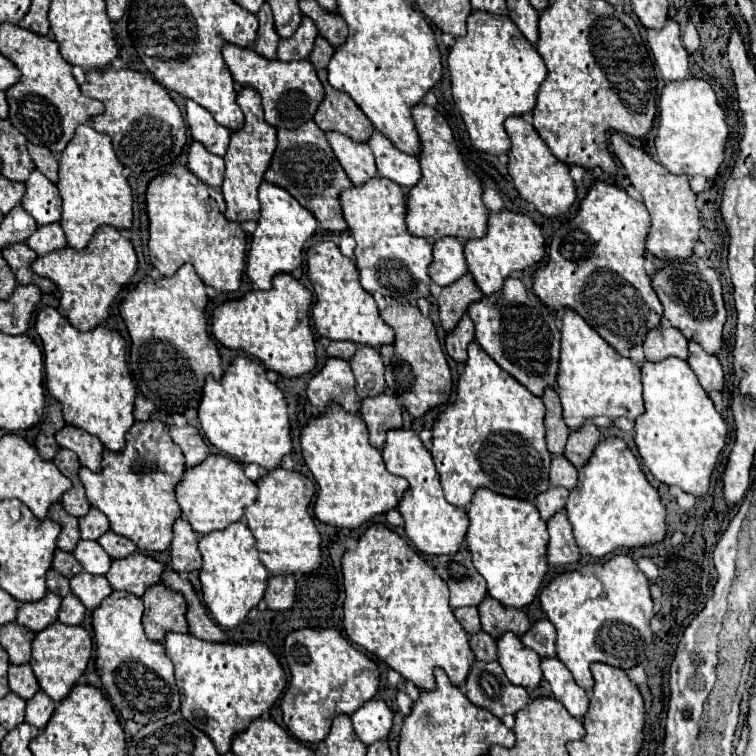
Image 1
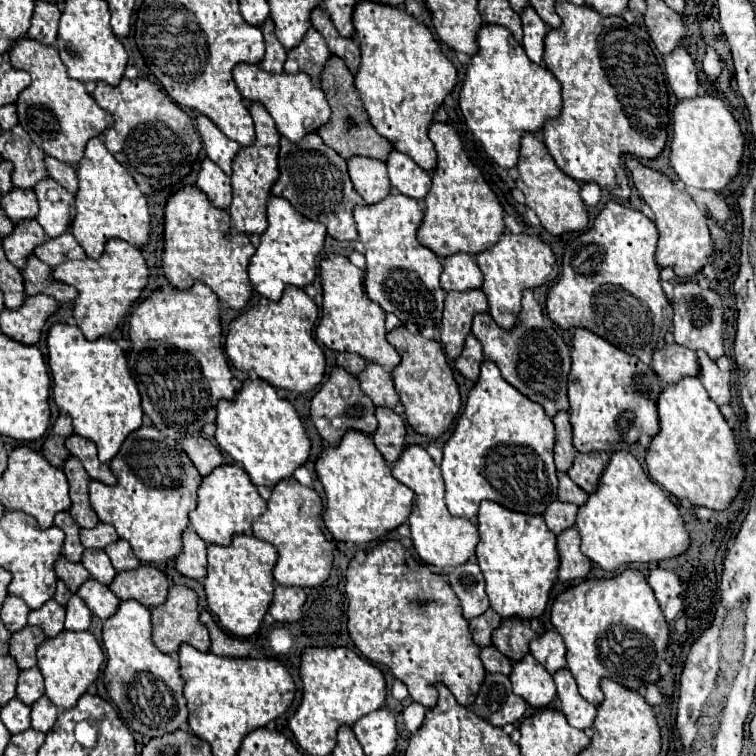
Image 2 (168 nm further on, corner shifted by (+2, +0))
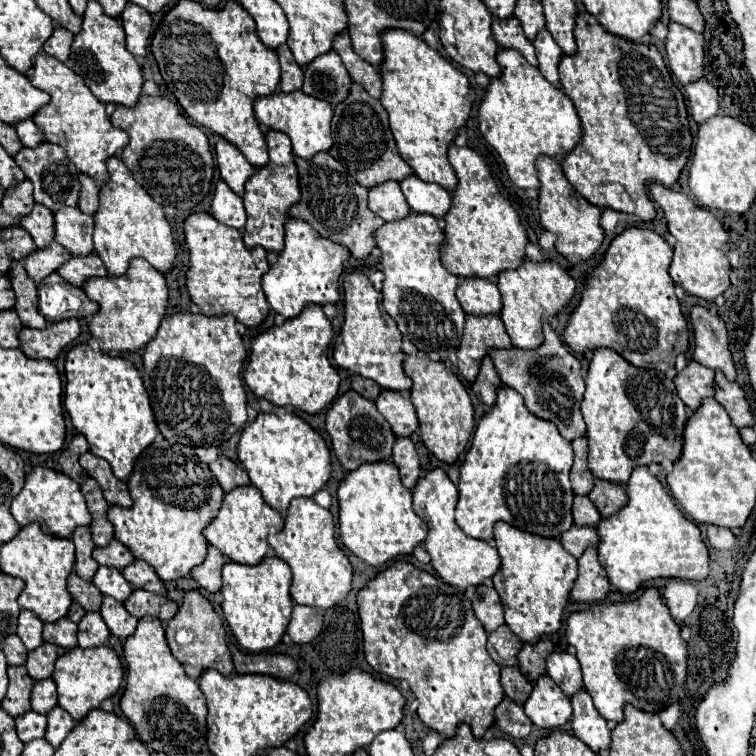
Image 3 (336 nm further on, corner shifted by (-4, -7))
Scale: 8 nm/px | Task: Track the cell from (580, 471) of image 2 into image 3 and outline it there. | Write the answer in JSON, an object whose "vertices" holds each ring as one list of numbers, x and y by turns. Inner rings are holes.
{"vertices":[[596,480,588,498,594,502,602,518,614,516,614,512,626,506,626,488,620,484,606,482,606,480]]}

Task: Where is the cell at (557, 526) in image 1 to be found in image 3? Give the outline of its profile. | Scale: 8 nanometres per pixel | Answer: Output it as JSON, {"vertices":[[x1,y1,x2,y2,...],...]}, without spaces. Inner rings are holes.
{"vertices":[[594,546,586,548,578,560,578,580,572,590,574,602,600,602,610,594,610,580,606,570,598,564,598,552]]}

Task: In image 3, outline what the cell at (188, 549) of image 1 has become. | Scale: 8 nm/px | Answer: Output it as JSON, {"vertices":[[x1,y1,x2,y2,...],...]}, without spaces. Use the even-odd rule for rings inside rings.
{"vertices":[[214,546,208,548,208,556,206,560,196,566,192,570,192,578,208,592,216,594,222,588,222,564,226,562,226,558,222,556,222,552]]}

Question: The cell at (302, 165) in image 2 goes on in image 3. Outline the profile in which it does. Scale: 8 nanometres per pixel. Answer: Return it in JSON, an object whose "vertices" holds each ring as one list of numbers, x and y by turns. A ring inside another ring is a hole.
{"vertices":[[320,152,312,160,296,158,296,166,302,200,290,210,290,216,306,220,320,236,346,246,354,258,368,258,376,246,374,232,384,224,384,220,374,216,368,208,368,188,356,184,328,152]]}

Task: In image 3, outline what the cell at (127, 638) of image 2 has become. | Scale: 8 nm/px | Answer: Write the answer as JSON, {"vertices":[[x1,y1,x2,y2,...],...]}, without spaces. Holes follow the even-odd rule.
{"vertices":[[142,618,138,622,136,632,124,642,124,660,128,666,128,678,126,678,126,690,120,700,120,708,124,716,130,720,130,724,136,728,140,740,154,752,166,752,166,754,178,754,178,752,202,752,206,750,206,700,204,694,192,678,186,676,182,664,172,656,164,626,158,618]]}

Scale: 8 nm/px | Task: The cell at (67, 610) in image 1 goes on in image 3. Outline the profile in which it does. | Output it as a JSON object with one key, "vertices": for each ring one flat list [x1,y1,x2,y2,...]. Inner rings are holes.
{"vertices":[[88,612,78,624,78,646,96,648,108,642,110,630,98,612]]}

